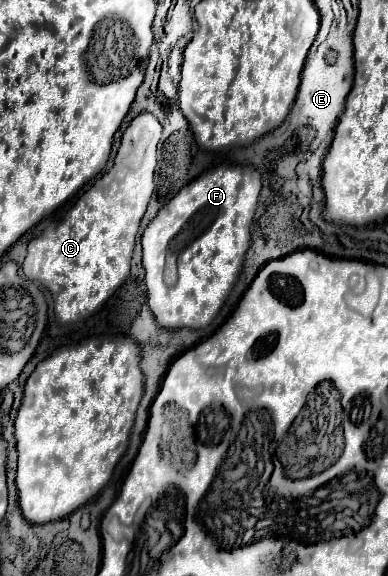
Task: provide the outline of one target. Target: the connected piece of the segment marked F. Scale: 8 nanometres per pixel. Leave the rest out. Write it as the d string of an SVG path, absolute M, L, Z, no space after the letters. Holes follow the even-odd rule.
M216 167L206 173L202 173L198 179L190 181L186 187L182 187L160 211L158 215L148 223L144 237L142 237L142 249L144 249L144 269L146 269L146 289L148 289L148 305L158 321L160 327L166 329L204 329L212 323L218 309L224 305L230 289L234 287L244 255L250 247L250 223L258 205L262 181L254 167ZM168 257L176 257L176 269L178 279L176 283L166 281L166 261Z

